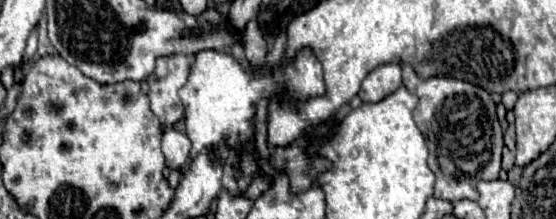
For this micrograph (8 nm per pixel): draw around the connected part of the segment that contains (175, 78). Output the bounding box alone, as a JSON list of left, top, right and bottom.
[148,56,194,126]

